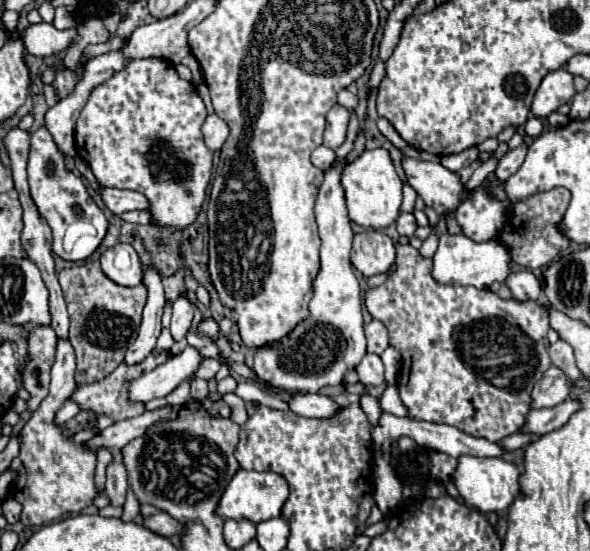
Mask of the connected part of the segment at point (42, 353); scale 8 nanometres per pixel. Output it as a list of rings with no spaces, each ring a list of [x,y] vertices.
[[[50,325],[28,327],[28,361],[20,371],[20,377],[22,387],[30,393],[30,399],[26,401],[30,411],[36,411],[40,401],[48,395],[56,339],[58,337]]]

